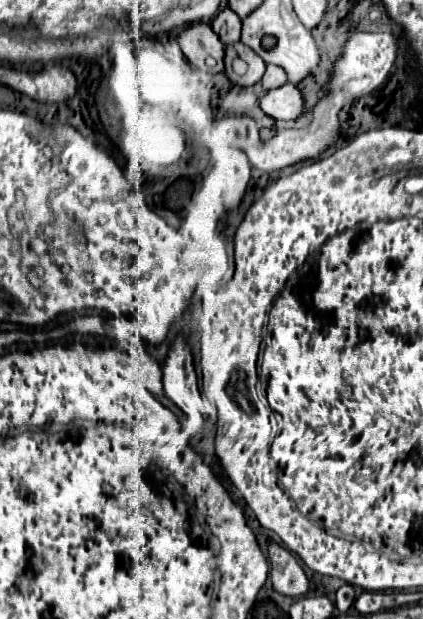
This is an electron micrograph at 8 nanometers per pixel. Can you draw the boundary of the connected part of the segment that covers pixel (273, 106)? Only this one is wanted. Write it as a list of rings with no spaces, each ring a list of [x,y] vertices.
[[[294,84],[272,88],[260,98],[260,108],[276,120],[294,120],[302,112],[302,94]]]

